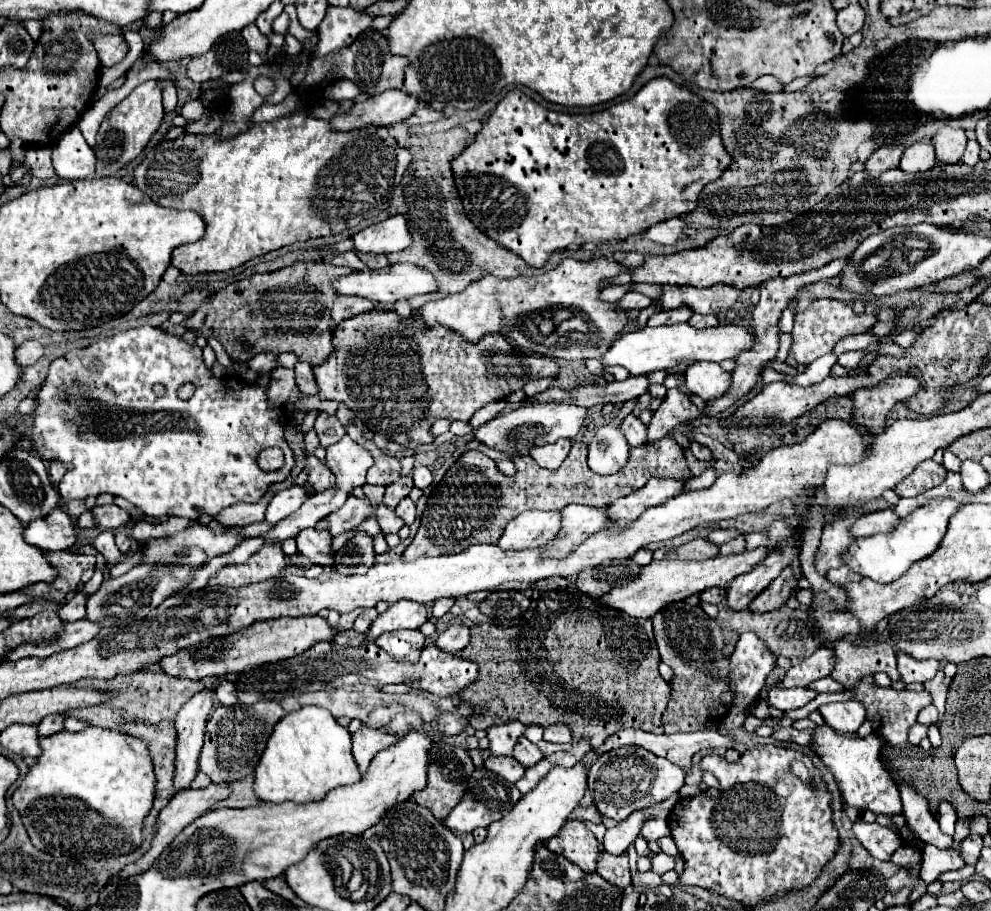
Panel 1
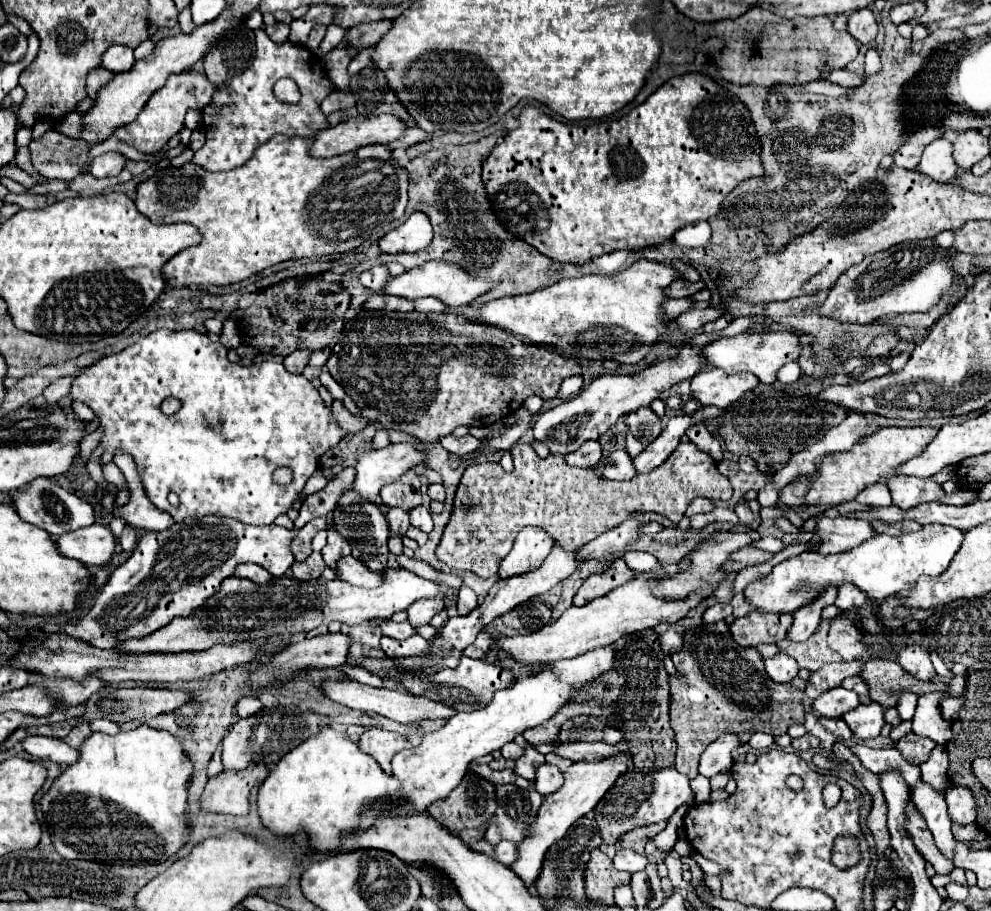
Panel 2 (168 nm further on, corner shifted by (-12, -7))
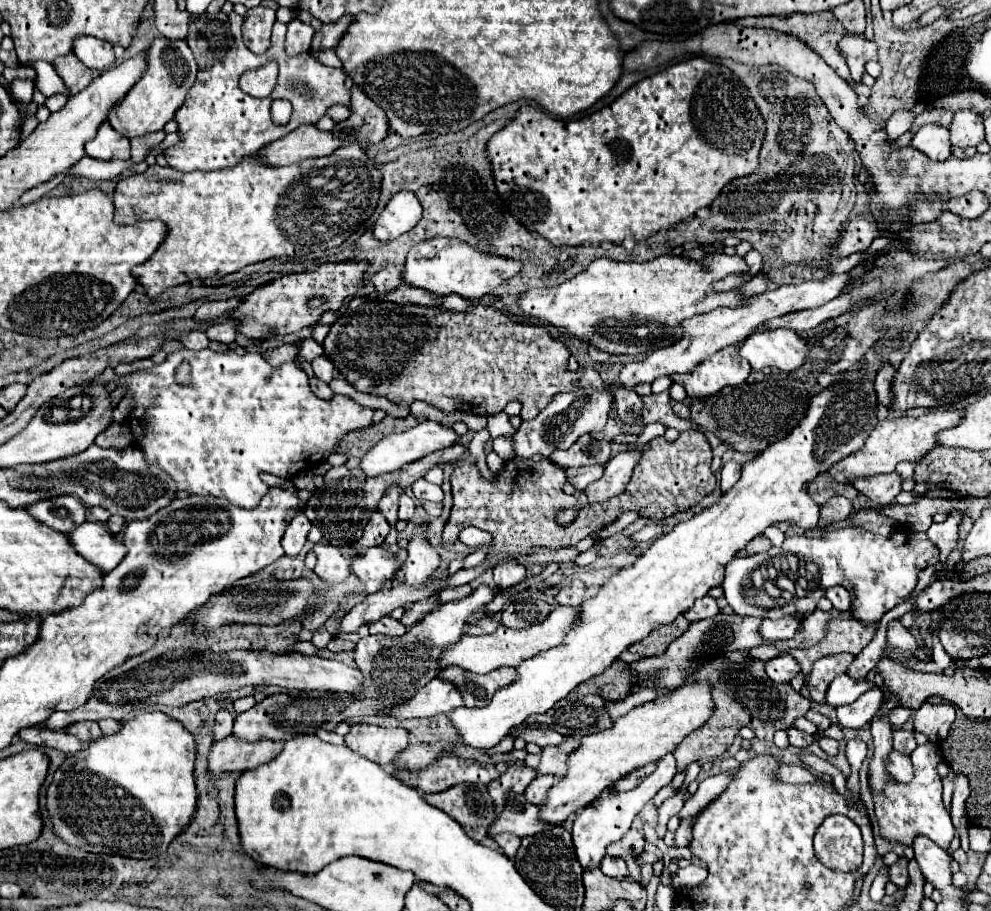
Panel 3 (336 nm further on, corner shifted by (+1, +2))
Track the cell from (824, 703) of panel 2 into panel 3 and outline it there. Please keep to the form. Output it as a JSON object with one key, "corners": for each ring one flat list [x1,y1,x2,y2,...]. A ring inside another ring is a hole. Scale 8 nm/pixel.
{"corners":[[841,674,831,682,831,686,827,690,827,704,835,706,835,708,843,706,843,704,851,704,861,694,865,694,867,690,871,690,875,686,877,684,873,684,869,678,851,678,849,674]]}

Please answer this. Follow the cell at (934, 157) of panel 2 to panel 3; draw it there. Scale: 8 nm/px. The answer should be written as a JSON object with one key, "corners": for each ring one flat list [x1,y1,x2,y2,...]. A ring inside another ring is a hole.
{"corners":[[925,124,921,126,913,140,911,146,927,154,931,160,947,160,951,156,951,142,949,142,949,130,939,124]]}

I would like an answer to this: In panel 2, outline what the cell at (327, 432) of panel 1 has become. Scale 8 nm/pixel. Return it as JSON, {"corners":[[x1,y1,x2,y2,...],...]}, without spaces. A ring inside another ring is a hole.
{"corners":[[334,401,332,405,332,415,336,419,336,423,344,429,346,435,354,435,358,431,362,431,366,427,366,421,362,421,362,417,354,417,352,413,348,413,342,405,342,401]]}

